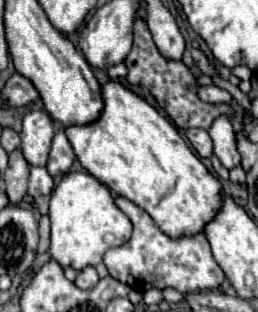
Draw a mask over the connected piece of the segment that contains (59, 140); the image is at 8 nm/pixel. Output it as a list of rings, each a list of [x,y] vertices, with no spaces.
[[[57,132],[55,138],[53,138],[53,146],[51,146],[51,152],[49,152],[49,162],[47,162],[47,170],[53,178],[59,178],[63,176],[71,164],[75,160],[75,154],[73,154],[73,148],[71,144],[67,142],[65,134],[63,132]]]

